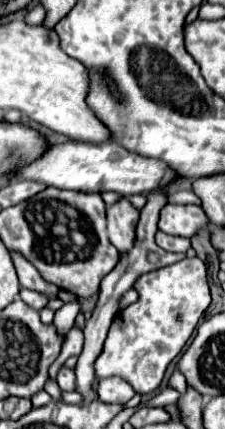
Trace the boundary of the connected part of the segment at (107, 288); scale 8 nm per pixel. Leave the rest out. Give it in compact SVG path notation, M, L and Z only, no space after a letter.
M157 189L157 191L153 191L153 193L149 193L149 195L147 195L147 205L141 209L141 217L139 217L139 223L137 223L137 239L135 239L135 247L133 247L133 251L131 251L129 255L125 255L125 257L117 263L117 267L114 267L111 273L101 281L99 288L99 303L97 303L97 307L95 307L95 311L92 312L91 317L85 321L85 329L83 329L83 331L85 331L85 345L83 345L83 351L81 351L81 355L79 355L79 359L77 359L77 365L75 365L75 377L77 377L75 391L83 397L81 405L93 403L93 401L97 399L97 393L95 393L95 389L93 389L93 383L97 381L97 377L95 377L95 369L93 369L93 363L95 363L95 359L101 355L103 341L105 341L105 337L107 337L107 329L109 329L109 325L111 325L113 317L115 317L115 315L117 315L117 311L119 311L119 297L121 297L125 291L129 291L129 289L133 287L133 283L135 283L135 279L137 279L139 275L149 273L149 271L155 271L155 269L161 269L161 267L171 265L171 263L179 261L181 257L185 257L185 255L181 255L181 253L167 253L167 251L163 251L163 249L155 243L157 217L159 217L159 211L163 209L163 205L167 205L167 193L165 193L165 189Z

